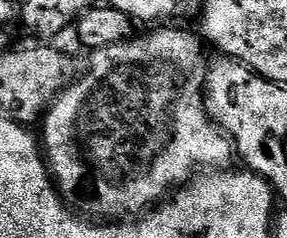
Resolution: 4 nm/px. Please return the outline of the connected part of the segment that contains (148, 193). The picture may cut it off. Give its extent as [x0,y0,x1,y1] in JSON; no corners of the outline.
[42,27,234,219]

